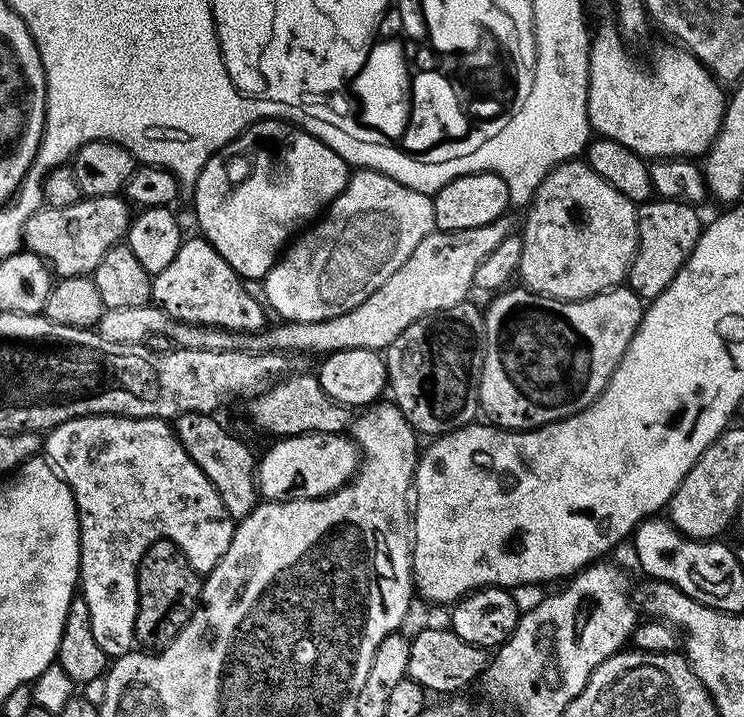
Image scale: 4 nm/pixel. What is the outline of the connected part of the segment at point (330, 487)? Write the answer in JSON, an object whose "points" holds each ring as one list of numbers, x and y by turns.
{"points":[[311,432,301,436,285,436,272,442,265,456,261,455,256,469,258,492,265,501,279,500,321,500,331,492,347,484,356,475,360,467,360,453,356,441,344,434,326,434]]}

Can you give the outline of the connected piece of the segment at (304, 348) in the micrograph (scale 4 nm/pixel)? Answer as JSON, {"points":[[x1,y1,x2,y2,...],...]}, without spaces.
{"points":[[505,214,486,226,478,226,470,230,450,230,441,232,434,230,418,246,414,246,414,254,366,298,354,310,346,314,338,314,322,322,294,322,286,320,276,325,265,327,259,334,241,334,225,332,223,328,202,328,198,324,184,324,181,320,168,317,157,308,155,303,146,306,129,306,123,310,107,309,98,323,98,331,106,342,119,344,142,344,153,336,167,336,173,345,181,348,201,348,225,352,239,350,242,352,320,352,327,354,351,348,375,348,387,350,418,318,426,318,438,310,446,310,450,306,458,306,469,299,474,288,474,270,482,266,482,258,490,254,507,236,513,235,511,215]]}

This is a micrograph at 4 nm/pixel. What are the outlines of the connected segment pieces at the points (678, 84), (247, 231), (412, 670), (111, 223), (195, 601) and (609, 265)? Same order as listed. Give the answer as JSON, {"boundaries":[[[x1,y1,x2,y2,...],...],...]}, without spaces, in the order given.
{"boundaries":[[[615,23,604,24,595,29,591,37,590,78,588,79,588,122,593,133,605,140,622,142,631,152,645,158,700,158,719,133,723,122,726,92,694,54,679,46,660,48,652,60,652,80,640,80,640,64,631,56]],[[275,118,258,120,244,132,241,132,235,140,230,141,224,151,214,152,200,172,199,178,196,179,194,191,196,191,196,220,200,223,199,235,208,240,210,246,214,246,214,250,218,250,218,254,222,254,222,258,226,258,226,262,230,262,232,269,241,278,263,280,265,274,276,265,277,259,285,251,286,245,293,239,294,233,297,231,295,228,303,220,309,219,308,221,311,221,313,218,319,217,331,204,333,198,338,194,342,194,342,190,348,184,349,175,349,164,337,152,330,150,330,146,326,146,318,138,314,138,310,133,304,131,304,129,297,128,296,125,289,124,286,120,277,120]],[[451,627,424,628,417,636,411,637,410,664,407,679,418,682,429,693,448,692,444,694,460,694,463,688,468,688,476,679,485,675,490,663,490,656,485,649,470,646,470,642,462,642]],[[123,195,90,196,70,206,42,206,22,225,23,247,41,256,57,277,88,276,110,250,127,237,134,219,133,209]],[[159,540,150,545,138,562,138,614,136,615,136,644,144,650,165,648,190,622,200,607,202,576,186,558,178,545]],[[574,159,565,160,563,164,556,165,540,183,535,198,526,209,528,221,524,224,524,232,522,231,522,262,518,273,519,283,540,296,553,296,556,300,585,300,591,296,597,296,600,292,608,292,611,288,621,287,628,279,628,271,636,256,636,243,640,237,638,222,636,221,636,209,637,205,625,198,618,190,614,190,614,186,610,186,610,182,598,178,598,174,594,174,594,170,586,162]]]}

